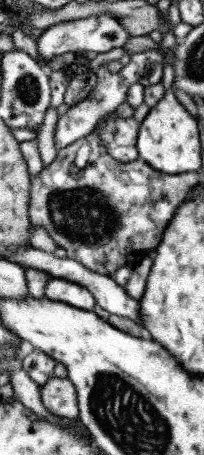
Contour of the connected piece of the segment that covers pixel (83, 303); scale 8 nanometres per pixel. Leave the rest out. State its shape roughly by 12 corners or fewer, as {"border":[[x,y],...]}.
{"border":[[49,277],[48,300],[92,311],[96,299],[82,284]]}

